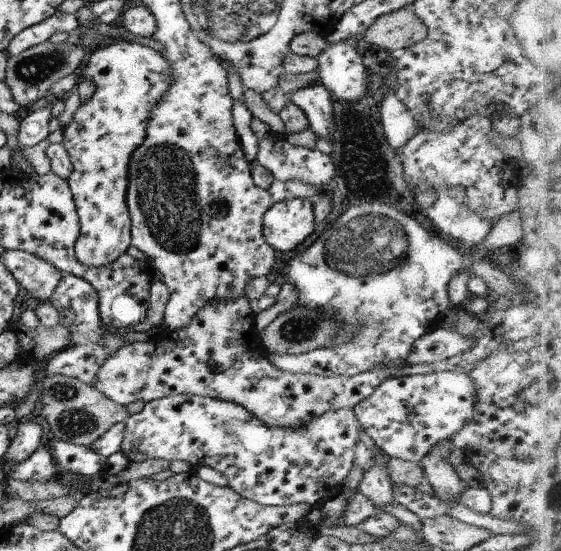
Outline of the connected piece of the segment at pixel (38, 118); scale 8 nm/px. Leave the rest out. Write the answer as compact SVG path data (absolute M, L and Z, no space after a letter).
M47 96L42 108L20 116L16 136L19 146L33 146L46 138L53 128L54 121L49 110L54 101L53 96Z

